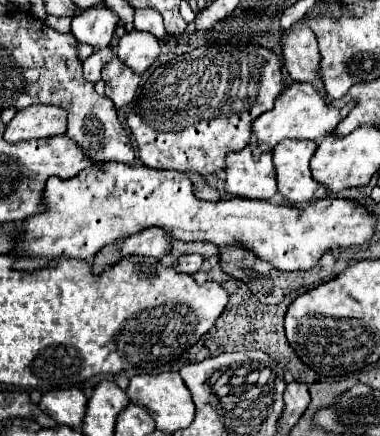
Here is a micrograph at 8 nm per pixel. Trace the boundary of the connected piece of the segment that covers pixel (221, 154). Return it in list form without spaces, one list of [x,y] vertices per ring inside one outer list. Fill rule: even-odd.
[[[211,45],[179,55],[151,73],[143,85],[143,99],[135,103],[127,117],[127,125],[139,147],[139,161],[151,169],[189,169],[209,177],[225,167],[227,153],[241,151],[249,143],[251,121],[273,109],[273,103],[283,89],[285,81],[281,57],[263,45],[239,45],[229,49]]]

